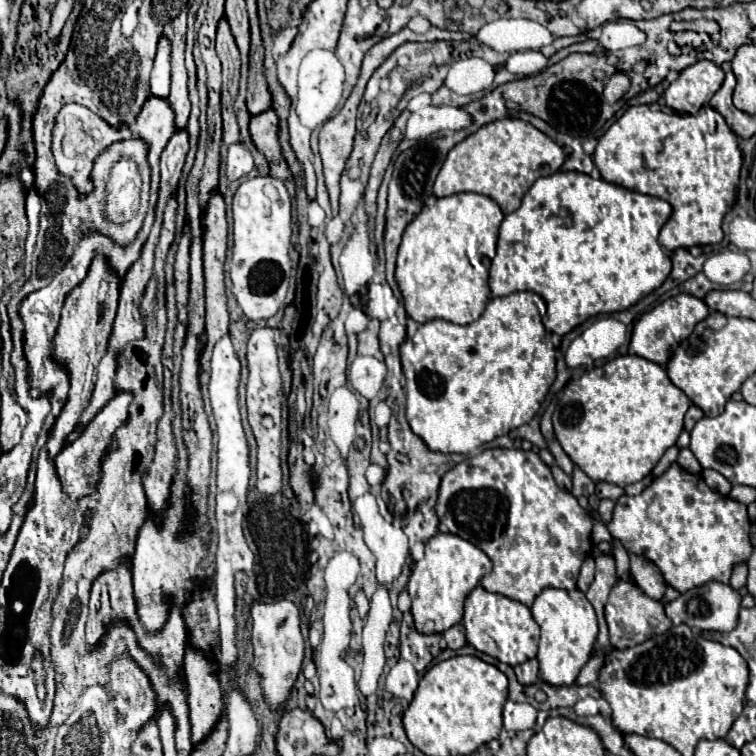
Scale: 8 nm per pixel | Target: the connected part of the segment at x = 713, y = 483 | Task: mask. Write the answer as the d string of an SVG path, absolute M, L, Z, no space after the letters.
M704 469L704 471L702 471L702 477L704 477L704 481L708 483L710 489L714 489L714 491L718 491L718 493L722 493L722 495L728 495L730 489L732 489L732 485L728 483L728 479L724 479L724 475L720 475L718 471L708 471L708 469Z

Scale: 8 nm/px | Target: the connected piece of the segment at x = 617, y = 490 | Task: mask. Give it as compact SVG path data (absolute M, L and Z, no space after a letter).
M598 483L596 489L600 489L602 497L612 499L612 501L616 501L620 495L624 495L624 489L622 487L616 487L616 485L610 485L610 483Z

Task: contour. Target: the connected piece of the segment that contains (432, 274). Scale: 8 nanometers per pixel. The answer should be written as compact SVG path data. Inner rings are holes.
M458 193L458 195L438 199L436 205L432 207L424 207L422 213L418 213L408 223L398 251L396 281L404 297L406 313L414 321L426 323L432 319L444 319L458 325L468 325L482 315L486 301L490 299L488 267L492 257L496 255L498 227L502 219L504 215L494 199L478 193Z

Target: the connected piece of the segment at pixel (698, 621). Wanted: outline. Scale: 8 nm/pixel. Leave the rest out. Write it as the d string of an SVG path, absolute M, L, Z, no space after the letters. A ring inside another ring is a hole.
M704 583L700 587L694 587L692 591L682 593L676 601L666 603L666 615L672 619L674 625L688 625L700 631L722 631L728 633L738 623L738 609L740 609L740 593L732 589L728 583Z

